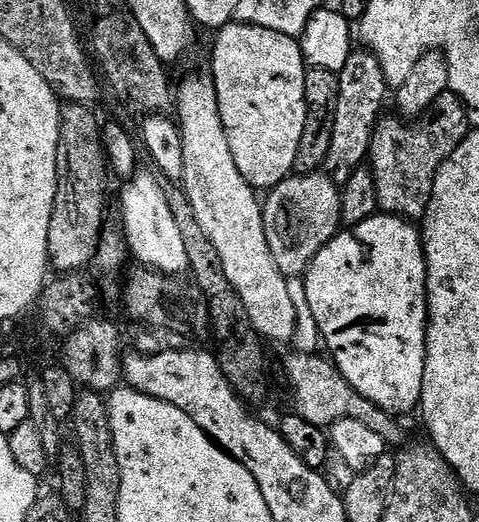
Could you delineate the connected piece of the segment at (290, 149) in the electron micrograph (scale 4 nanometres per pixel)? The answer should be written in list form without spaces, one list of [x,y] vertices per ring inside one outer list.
[[[231,22],[223,28],[217,29],[218,41],[214,44],[214,89],[220,106],[220,118],[224,122],[224,130],[228,134],[228,146],[232,146],[232,158],[236,158],[236,170],[244,174],[244,178],[256,190],[269,190],[275,188],[280,182],[284,182],[294,172],[296,166],[296,154],[300,154],[300,138],[304,138],[304,122],[306,121],[306,73],[308,65],[302,57],[301,43],[295,37],[288,34],[280,34],[274,28],[265,28],[255,24],[239,24]]]

